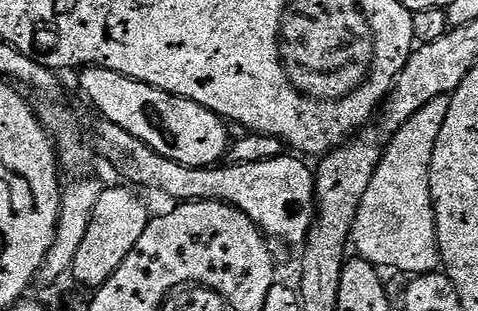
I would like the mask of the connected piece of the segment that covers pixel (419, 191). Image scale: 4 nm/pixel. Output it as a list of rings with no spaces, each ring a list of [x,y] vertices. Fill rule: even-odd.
[[[449,95],[433,97],[429,105],[421,105],[405,125],[395,130],[373,173],[373,181],[369,181],[369,189],[365,189],[365,197],[361,197],[355,218],[353,251],[375,267],[404,271],[407,277],[430,275],[440,270],[439,238],[429,177],[433,149],[437,137],[441,137],[441,125],[445,125],[450,104]]]

